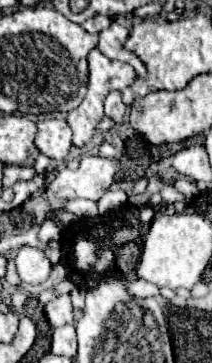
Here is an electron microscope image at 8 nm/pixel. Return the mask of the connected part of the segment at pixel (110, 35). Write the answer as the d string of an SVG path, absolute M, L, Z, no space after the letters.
M112 21L110 27L100 33L98 49L100 49L106 57L110 57L110 59L118 59L118 61L130 63L130 65L136 69L138 75L146 75L144 65L140 63L140 59L138 59L134 53L130 53L130 51L124 49L124 41L126 41L126 39L128 39L128 29L126 29L124 25L120 25L118 21Z

